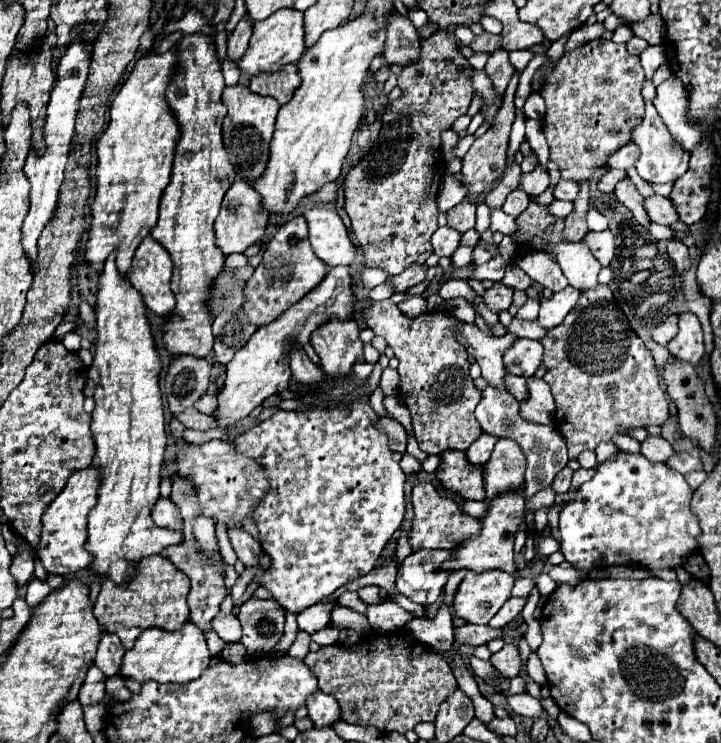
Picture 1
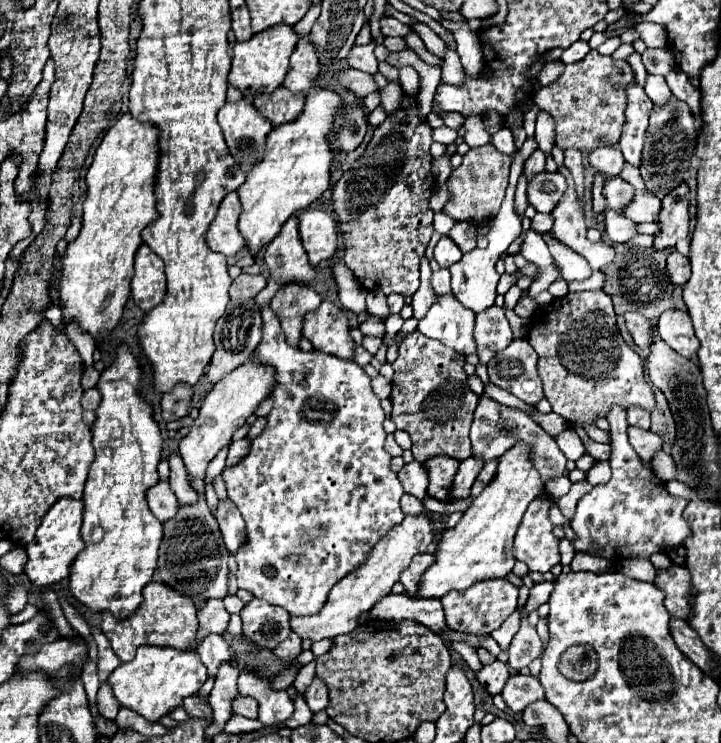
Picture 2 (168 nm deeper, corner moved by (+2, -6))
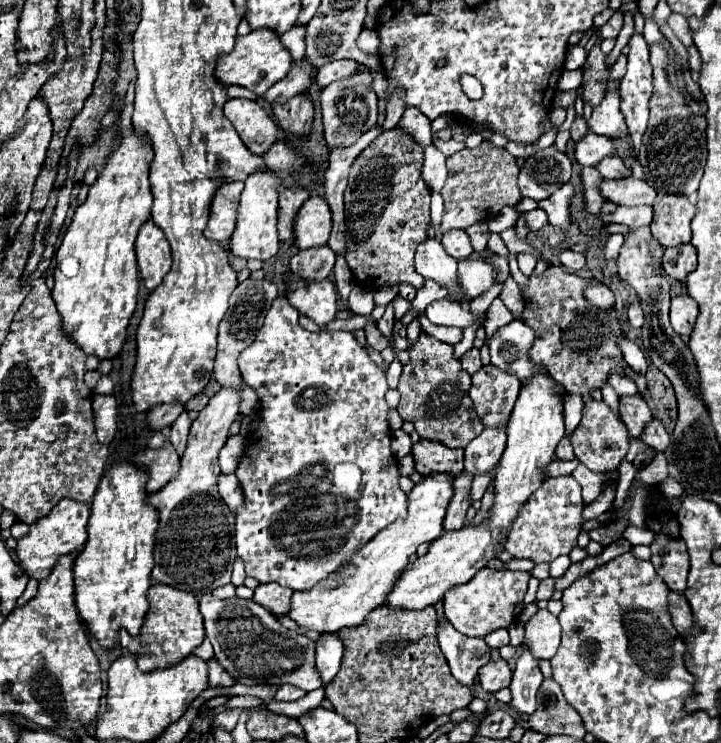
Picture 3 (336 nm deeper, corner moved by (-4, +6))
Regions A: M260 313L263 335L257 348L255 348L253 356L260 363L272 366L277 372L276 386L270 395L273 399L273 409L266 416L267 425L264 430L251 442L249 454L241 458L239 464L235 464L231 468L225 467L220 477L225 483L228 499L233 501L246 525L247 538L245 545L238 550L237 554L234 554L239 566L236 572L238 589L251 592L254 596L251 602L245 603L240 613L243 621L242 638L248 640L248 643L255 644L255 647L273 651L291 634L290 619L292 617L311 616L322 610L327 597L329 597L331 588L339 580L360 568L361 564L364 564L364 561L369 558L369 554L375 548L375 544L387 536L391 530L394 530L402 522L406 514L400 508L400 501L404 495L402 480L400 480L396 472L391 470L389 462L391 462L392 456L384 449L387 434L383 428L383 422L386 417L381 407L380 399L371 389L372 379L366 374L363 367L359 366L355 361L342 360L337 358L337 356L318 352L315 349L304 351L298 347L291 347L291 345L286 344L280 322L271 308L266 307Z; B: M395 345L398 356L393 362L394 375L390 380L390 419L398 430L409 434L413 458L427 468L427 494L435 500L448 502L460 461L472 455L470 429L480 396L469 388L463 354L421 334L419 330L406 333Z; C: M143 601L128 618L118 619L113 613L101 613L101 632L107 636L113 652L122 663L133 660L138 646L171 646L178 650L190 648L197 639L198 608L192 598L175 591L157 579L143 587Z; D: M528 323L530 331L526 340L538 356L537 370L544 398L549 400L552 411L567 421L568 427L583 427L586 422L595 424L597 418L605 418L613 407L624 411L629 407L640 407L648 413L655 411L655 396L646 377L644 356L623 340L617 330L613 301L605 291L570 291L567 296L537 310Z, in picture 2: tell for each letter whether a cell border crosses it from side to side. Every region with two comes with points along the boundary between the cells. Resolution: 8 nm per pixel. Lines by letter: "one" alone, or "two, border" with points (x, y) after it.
A: two, border (254, 597), (279, 605), (292, 616)
B: two, border (459, 461), (454, 457), (441, 454), (434, 455), (424, 463)
C: one
D: one

